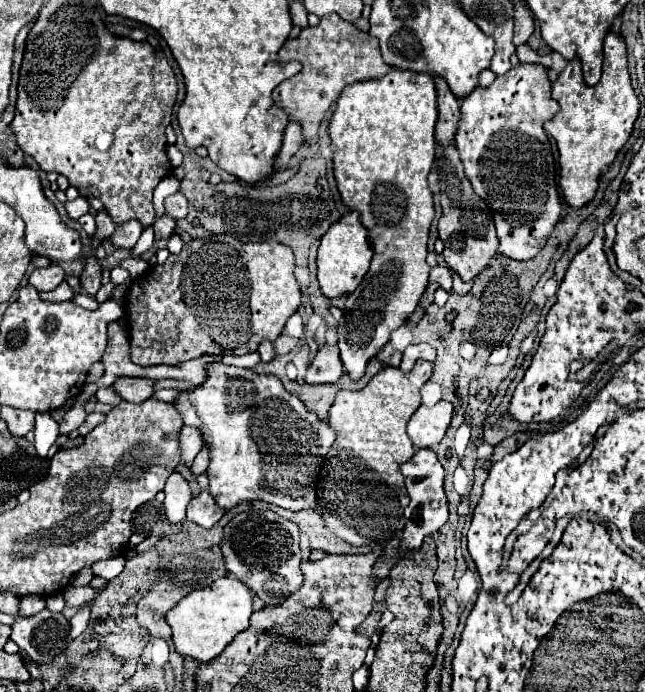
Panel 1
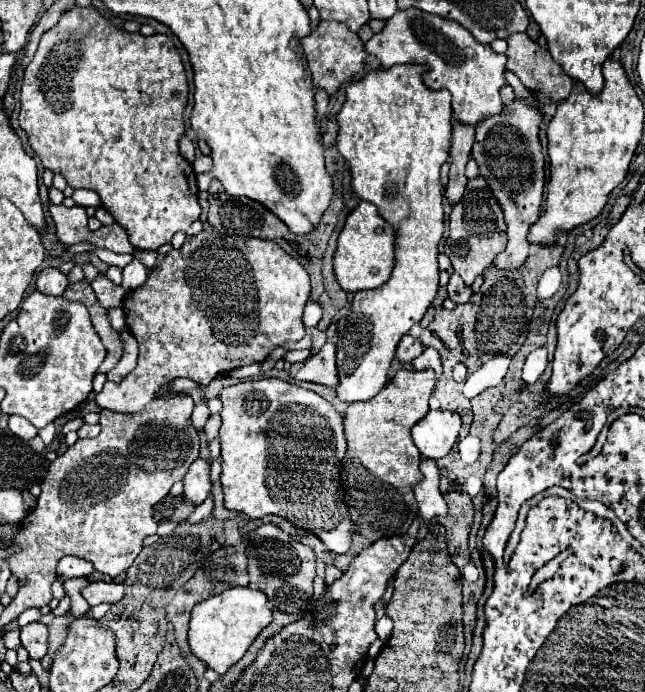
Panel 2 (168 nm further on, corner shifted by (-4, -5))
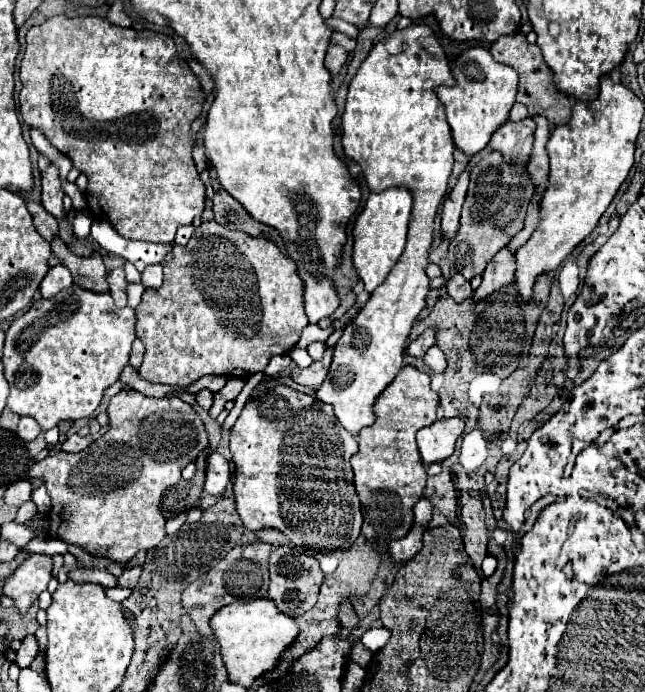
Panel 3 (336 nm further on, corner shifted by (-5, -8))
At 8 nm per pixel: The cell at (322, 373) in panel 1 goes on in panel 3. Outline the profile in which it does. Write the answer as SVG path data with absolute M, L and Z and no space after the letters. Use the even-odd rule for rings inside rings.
M327 348L327 350L325 350L325 356L323 356L319 362L313 362L313 364L307 366L307 368L295 368L295 370L291 372L291 378L293 378L297 384L303 384L303 386L309 386L309 388L317 390L317 386L321 386L323 380L327 378L327 374L329 374L331 358L333 358L333 348Z

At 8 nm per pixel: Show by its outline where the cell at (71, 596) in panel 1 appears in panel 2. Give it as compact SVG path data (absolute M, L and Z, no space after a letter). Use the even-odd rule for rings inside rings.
M94 581L94 583L88 583L86 587L82 587L80 593L88 601L90 607L100 605L100 603L116 603L124 595L124 583Z

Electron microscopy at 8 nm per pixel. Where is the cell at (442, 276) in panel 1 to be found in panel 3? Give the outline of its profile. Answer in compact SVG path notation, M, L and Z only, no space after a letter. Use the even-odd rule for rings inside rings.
M455 274L447 282L447 294L455 302L463 302L463 300L467 300L467 298L473 296L473 290L471 290L471 284L465 278L461 278L461 274Z

